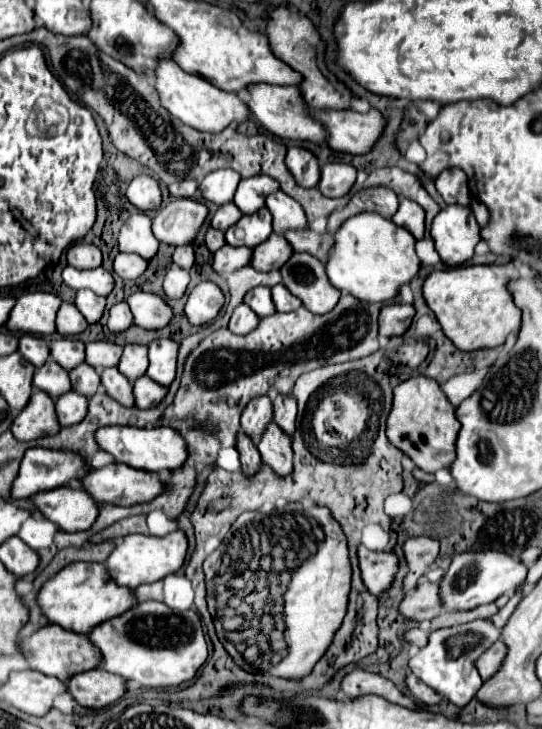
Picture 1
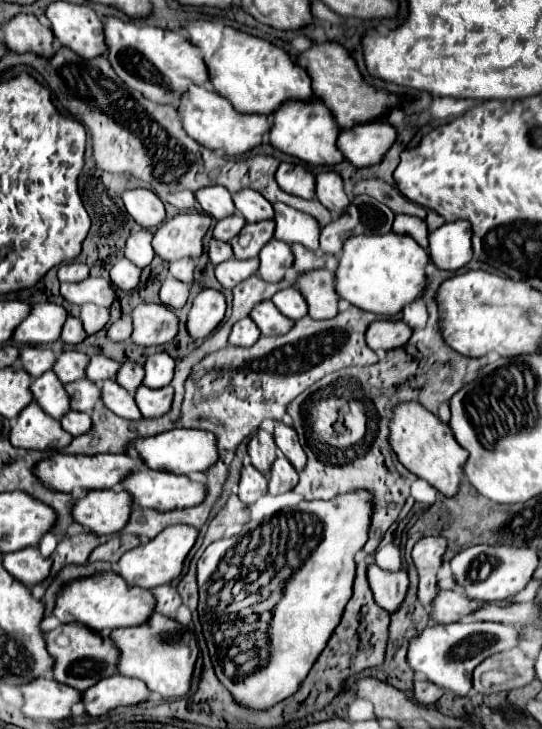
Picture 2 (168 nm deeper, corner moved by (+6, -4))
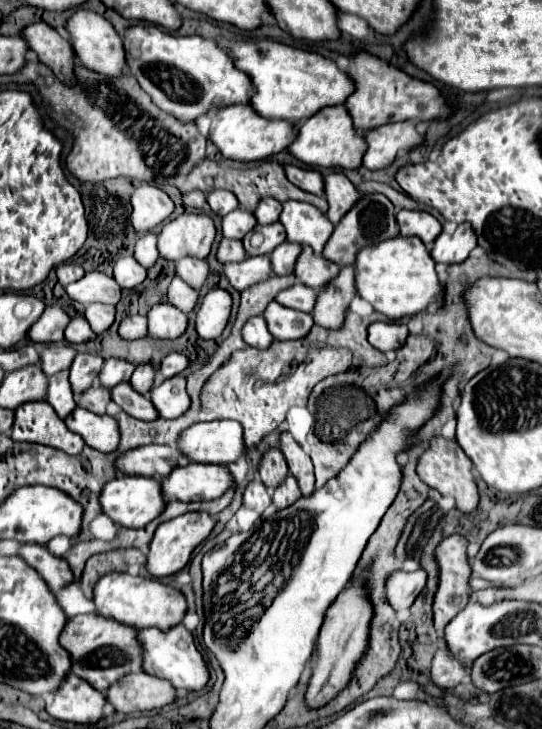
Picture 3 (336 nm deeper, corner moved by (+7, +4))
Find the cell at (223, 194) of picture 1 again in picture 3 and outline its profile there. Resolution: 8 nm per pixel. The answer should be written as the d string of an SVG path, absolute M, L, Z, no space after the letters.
M214 189L214 191L210 191L210 193L206 195L206 201L208 201L210 209L212 209L216 215L220 215L220 217L224 217L226 213L238 209L238 199L236 199L236 195L234 195L232 191L228 191L228 189Z

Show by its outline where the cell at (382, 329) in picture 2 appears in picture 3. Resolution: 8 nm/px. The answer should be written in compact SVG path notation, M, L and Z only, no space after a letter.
M376 321L368 327L368 341L382 353L390 349L400 349L406 337L408 337L408 327L396 321L388 321L388 323Z

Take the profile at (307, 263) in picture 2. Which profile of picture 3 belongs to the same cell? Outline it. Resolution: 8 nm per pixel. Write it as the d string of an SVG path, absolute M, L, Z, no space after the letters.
M302 245L302 253L296 259L296 279L312 289L322 289L322 285L326 285L326 281L330 281L330 277L334 273L338 273L338 265L324 259L322 255L316 255L308 245Z

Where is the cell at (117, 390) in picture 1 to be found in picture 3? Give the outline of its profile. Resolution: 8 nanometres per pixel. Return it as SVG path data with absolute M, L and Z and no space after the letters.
M118 383L116 387L110 389L110 395L112 395L112 401L116 405L120 405L128 415L132 415L136 419L144 419L144 421L158 419L158 413L150 405L148 397L144 397L138 391L134 391L128 383Z

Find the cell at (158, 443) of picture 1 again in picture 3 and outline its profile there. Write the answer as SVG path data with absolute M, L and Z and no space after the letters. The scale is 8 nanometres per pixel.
M236 421L194 423L178 437L180 453L194 463L228 465L244 455L242 427Z

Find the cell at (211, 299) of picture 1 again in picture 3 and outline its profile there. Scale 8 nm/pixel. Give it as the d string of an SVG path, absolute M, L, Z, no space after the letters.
M210 289L198 311L196 311L196 331L202 339L216 339L224 331L232 309L232 297L224 289Z

